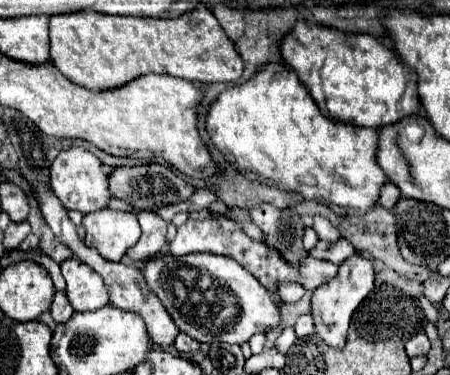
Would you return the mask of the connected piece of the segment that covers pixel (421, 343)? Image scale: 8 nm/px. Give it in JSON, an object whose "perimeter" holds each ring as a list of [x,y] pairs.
{"perimeter":[[[418,333],[414,337],[410,337],[406,341],[406,353],[408,357],[416,357],[416,355],[428,355],[430,351],[430,341],[426,337],[426,333]]]}

